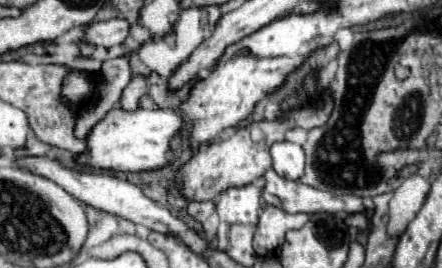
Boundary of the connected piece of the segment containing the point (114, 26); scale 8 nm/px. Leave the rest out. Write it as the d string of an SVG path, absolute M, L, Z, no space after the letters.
M105 20L105 22L95 22L89 26L83 42L111 48L117 44L123 44L129 34L129 22L127 20Z

